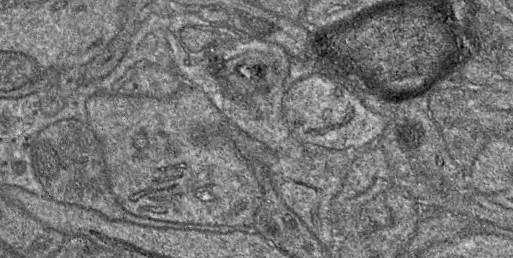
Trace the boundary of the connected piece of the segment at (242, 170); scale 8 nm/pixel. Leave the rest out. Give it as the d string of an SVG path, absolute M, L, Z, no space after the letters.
M183 84L167 99L147 96L124 96L95 94L86 101L87 125L98 138L107 168L109 185L116 200L123 209L136 216L173 223L230 226L236 229L251 229L257 209L262 202L262 189L253 173L251 162L245 160L234 143L222 134L223 122L227 121L208 96L198 87Z

